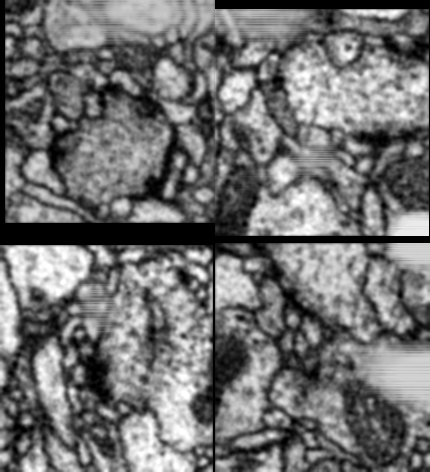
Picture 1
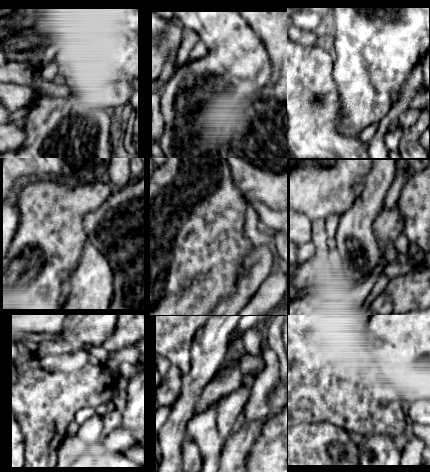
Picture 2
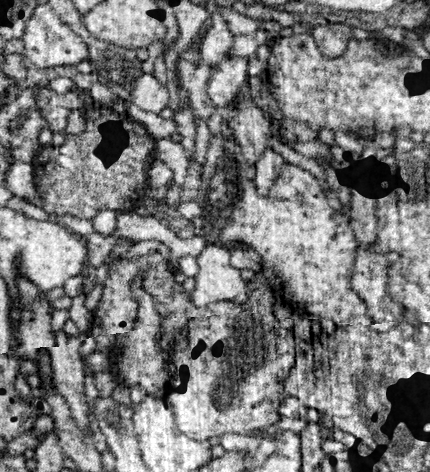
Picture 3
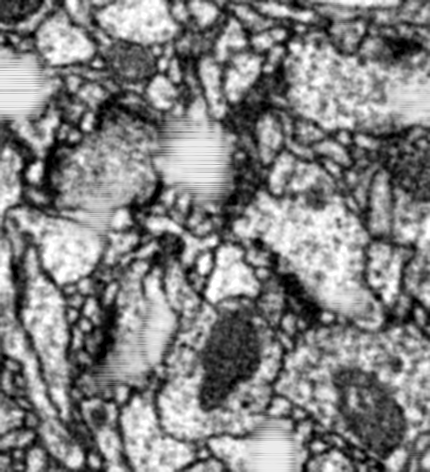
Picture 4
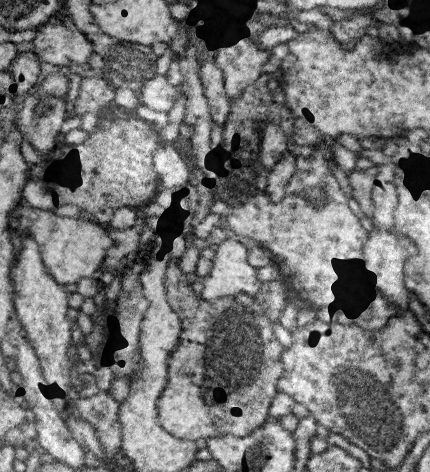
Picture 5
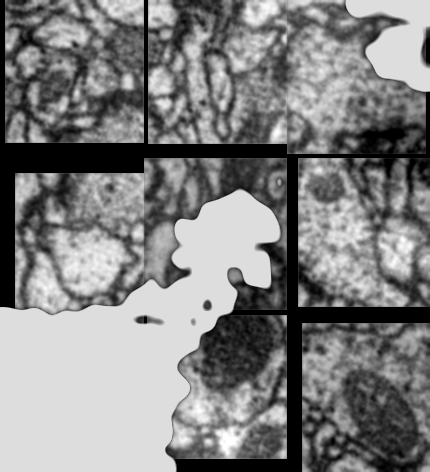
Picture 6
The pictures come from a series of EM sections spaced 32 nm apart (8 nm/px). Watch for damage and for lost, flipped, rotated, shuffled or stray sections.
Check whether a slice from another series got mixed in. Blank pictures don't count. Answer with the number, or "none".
2

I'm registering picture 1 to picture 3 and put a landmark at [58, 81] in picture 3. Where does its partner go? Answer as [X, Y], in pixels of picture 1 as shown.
[77, 66]

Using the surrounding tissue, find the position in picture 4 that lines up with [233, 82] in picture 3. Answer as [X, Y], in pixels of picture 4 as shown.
[247, 80]

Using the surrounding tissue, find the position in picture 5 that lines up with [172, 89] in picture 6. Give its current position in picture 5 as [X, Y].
[168, 103]

